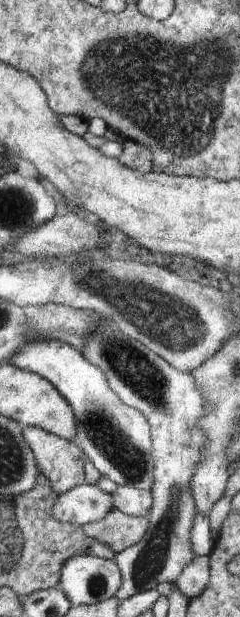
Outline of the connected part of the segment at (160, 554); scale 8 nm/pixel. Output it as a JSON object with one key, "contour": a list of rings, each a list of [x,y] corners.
{"contour":[[[112,321],[108,322],[99,322],[99,327],[94,334],[91,334],[87,338],[87,342],[85,343],[84,349],[82,351],[82,355],[92,364],[95,365],[97,368],[100,368],[107,377],[108,385],[110,389],[126,404],[130,407],[136,408],[144,417],[148,420],[148,423],[151,427],[151,438],[152,438],[152,455],[153,455],[153,462],[154,462],[154,477],[153,477],[153,486],[151,487],[152,497],[153,497],[153,506],[150,508],[148,519],[149,519],[149,528],[148,531],[145,533],[145,536],[132,547],[125,549],[124,552],[120,552],[116,554],[110,561],[114,562],[121,573],[122,578],[122,585],[120,589],[117,591],[115,595],[117,598],[121,600],[128,599],[133,595],[136,595],[139,591],[143,592],[146,590],[156,590],[157,585],[168,582],[168,583],[176,583],[176,579],[180,577],[180,573],[182,573],[182,569],[186,567],[186,565],[190,565],[192,560],[197,557],[192,549],[192,542],[191,542],[191,529],[193,528],[193,521],[194,516],[197,514],[197,509],[195,506],[195,499],[191,492],[191,481],[193,475],[196,473],[197,466],[201,461],[203,455],[201,454],[201,449],[205,449],[205,443],[207,442],[207,437],[205,436],[204,432],[201,432],[200,429],[196,427],[197,421],[200,421],[200,418],[203,418],[207,415],[207,409],[205,406],[205,399],[203,398],[203,393],[201,389],[197,386],[195,382],[194,376],[189,373],[181,372],[180,370],[174,369],[167,361],[164,361],[159,355],[156,355],[152,350],[149,350],[142,345],[139,341],[133,340],[131,337],[125,336],[119,330],[119,327],[116,326]]]}

